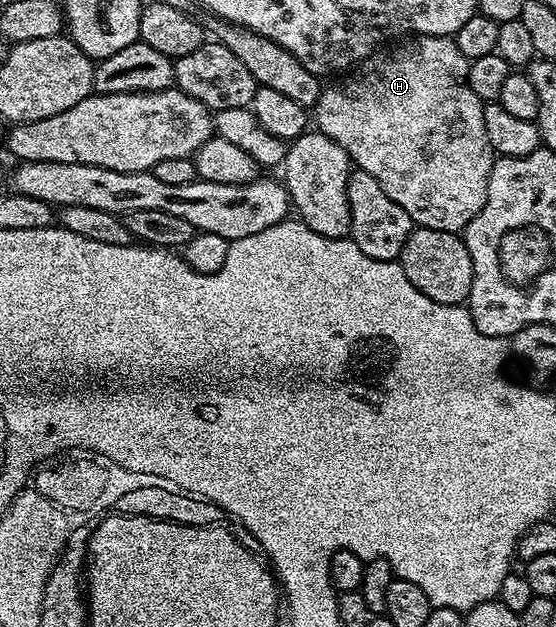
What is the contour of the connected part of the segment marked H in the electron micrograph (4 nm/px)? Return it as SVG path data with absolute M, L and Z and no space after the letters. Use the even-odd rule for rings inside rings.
M413 35L400 43L390 44L384 51L378 51L373 56L365 58L364 61L360 62L356 72L349 75L354 75L354 77L349 77L342 83L341 97L322 95L311 109L311 117L315 122L316 132L335 139L335 143L339 143L339 147L343 147L343 151L347 151L350 162L356 168L367 171L367 175L375 175L375 179L379 179L379 187L383 187L383 191L387 191L387 195L391 195L391 199L395 199L395 203L399 203L399 207L403 207L403 211L407 211L407 215L413 221L414 226L423 229L460 234L469 226L471 219L475 219L475 215L479 215L479 211L483 211L487 199L487 183L491 175L495 154L487 139L487 127L483 127L485 105L475 95L475 91L471 91L469 86L469 62L463 55L463 51L459 51L457 42L453 37L436 37L435 35L419 37Z

